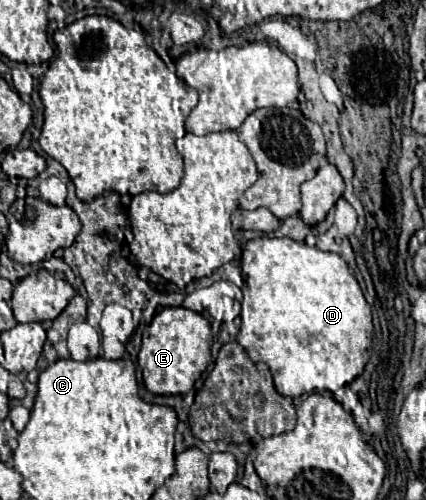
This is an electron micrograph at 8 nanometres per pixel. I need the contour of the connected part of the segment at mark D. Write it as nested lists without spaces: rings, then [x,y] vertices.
[[[262,236],[262,238],[254,238],[254,240],[248,240],[246,246],[242,250],[240,259],[240,268],[243,278],[243,286],[241,288],[243,299],[241,301],[241,326],[240,332],[238,332],[238,344],[242,344],[242,348],[246,350],[246,354],[250,356],[252,362],[264,362],[272,376],[274,376],[274,386],[276,390],[286,396],[286,398],[300,398],[302,394],[312,394],[312,392],[336,392],[340,390],[342,386],[350,384],[356,376],[362,374],[366,362],[368,362],[368,354],[372,348],[372,312],[356,278],[348,272],[348,266],[346,262],[338,256],[338,254],[332,254],[332,252],[322,252],[318,248],[310,248],[306,244],[298,244],[290,238],[268,238],[268,236]]]

